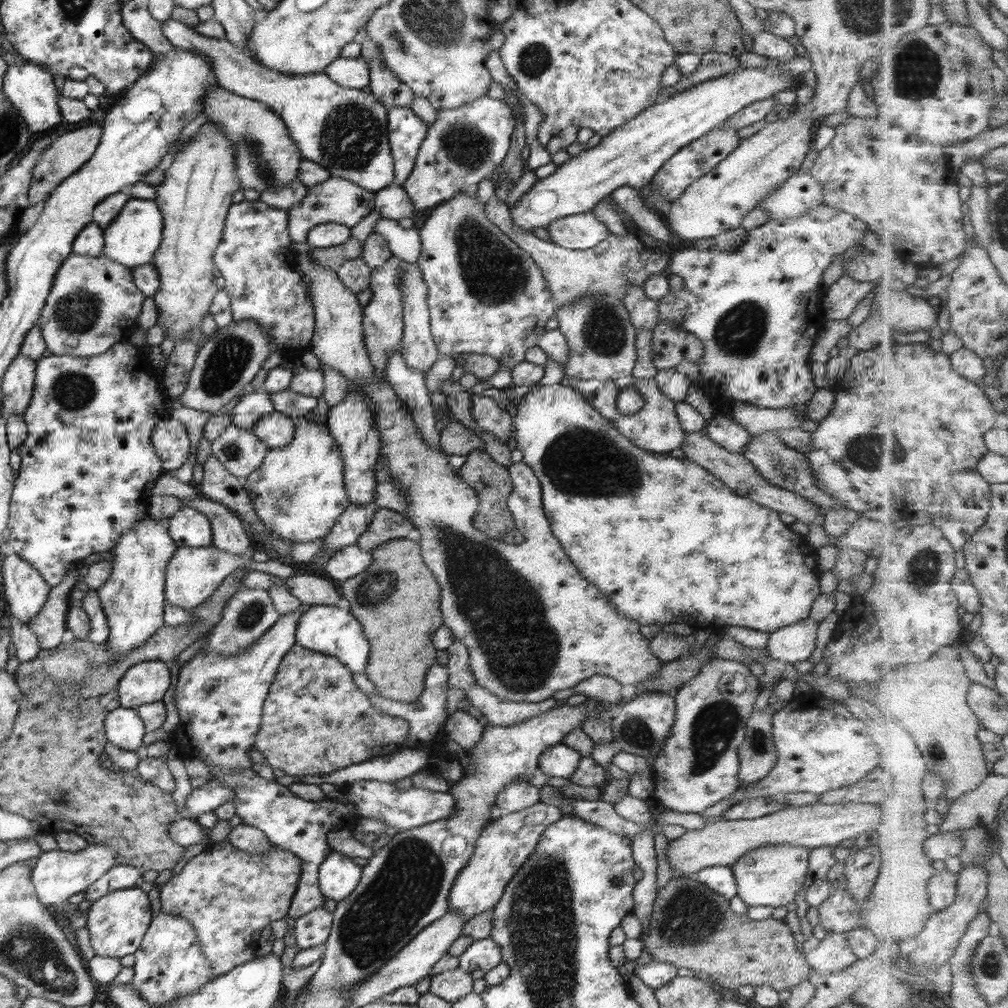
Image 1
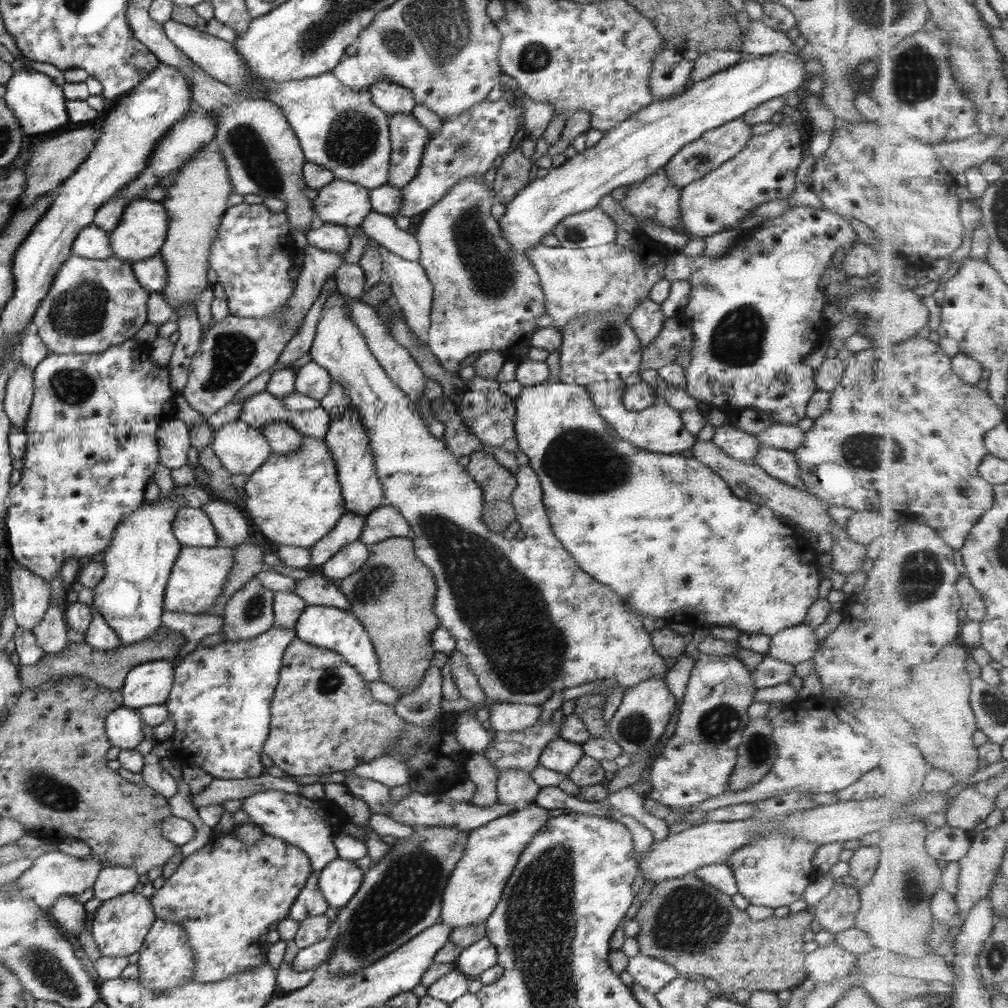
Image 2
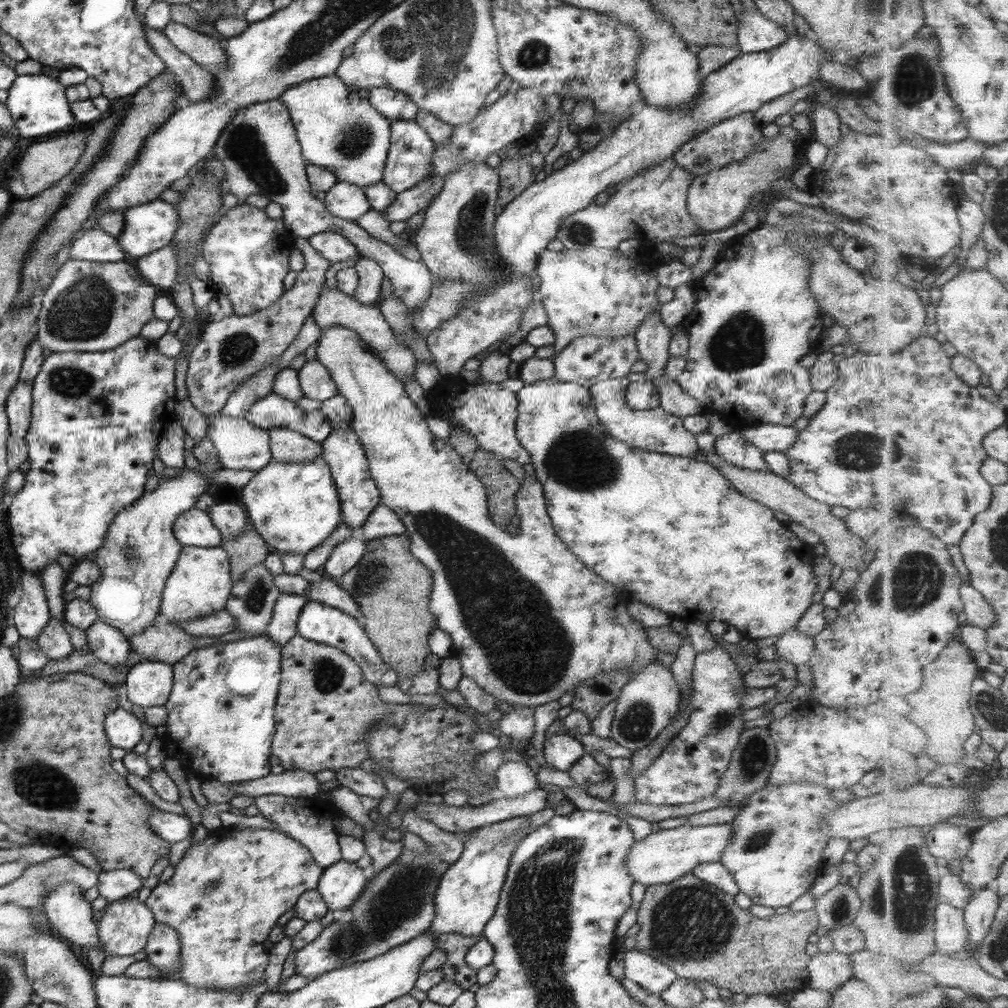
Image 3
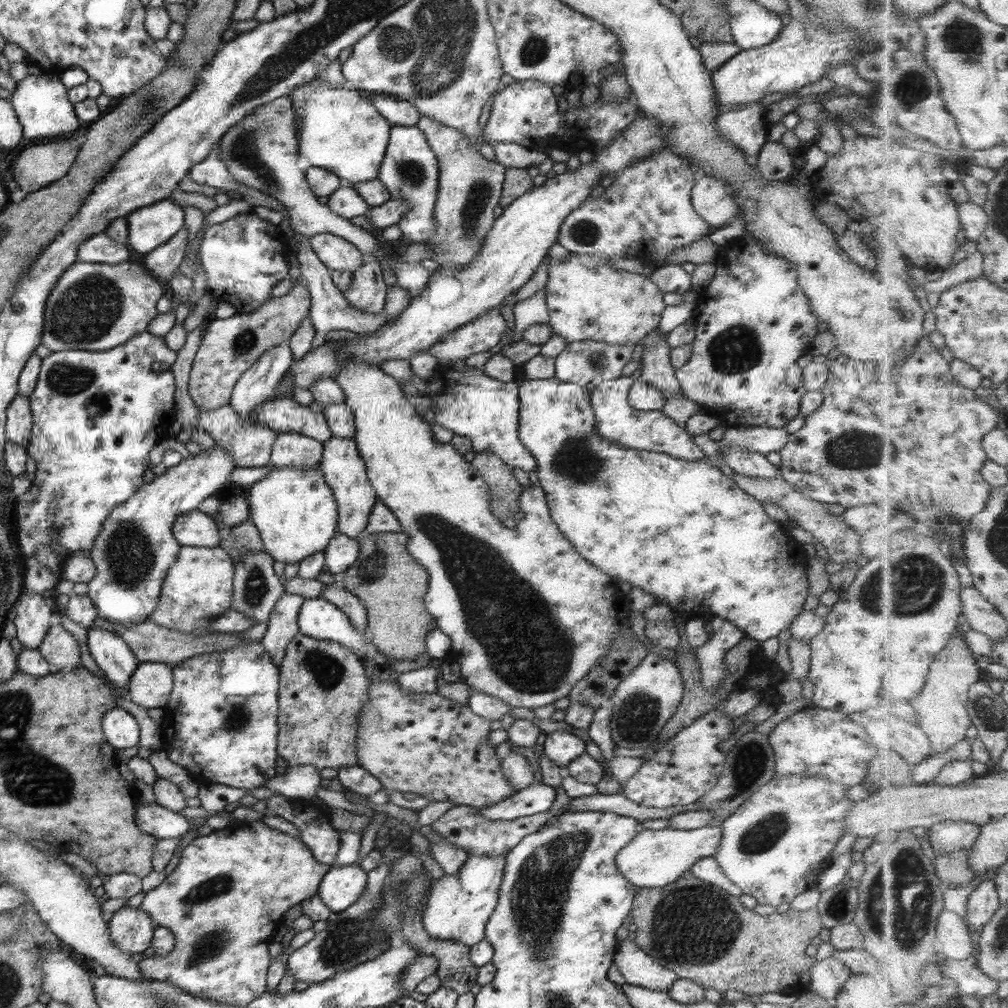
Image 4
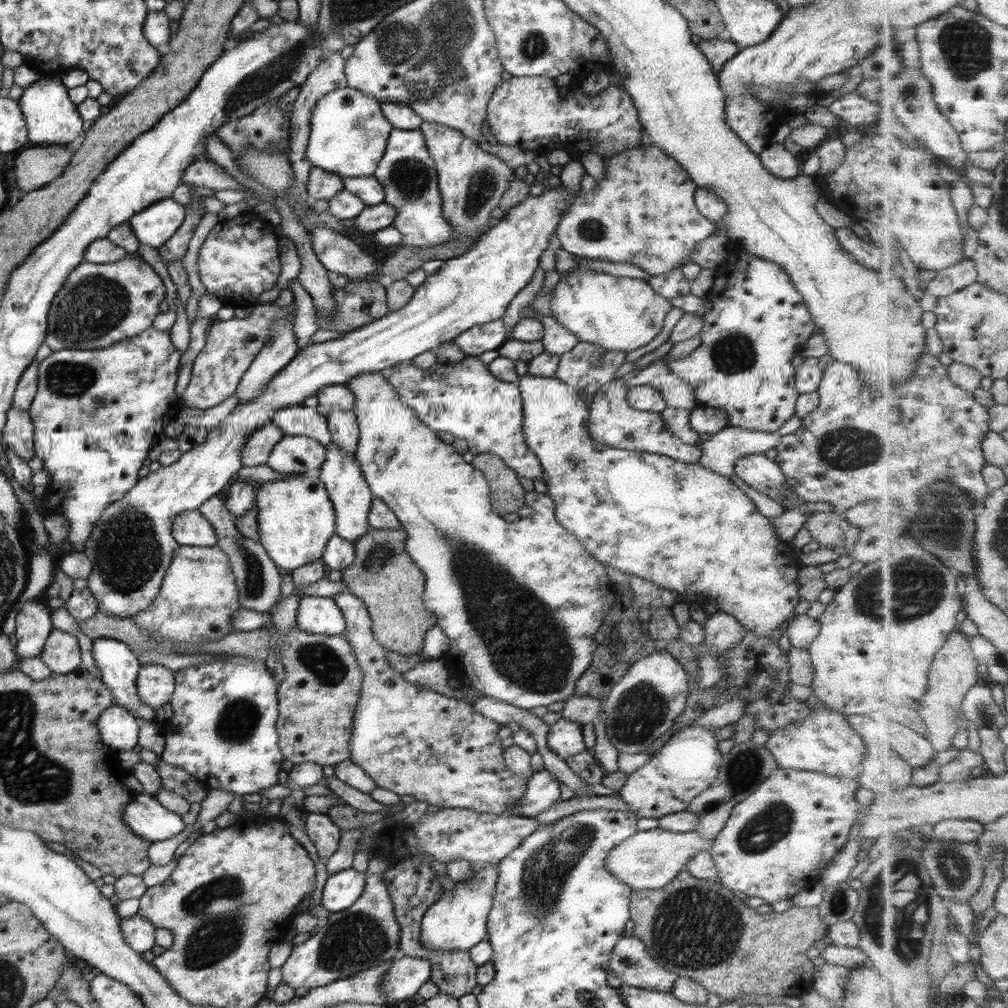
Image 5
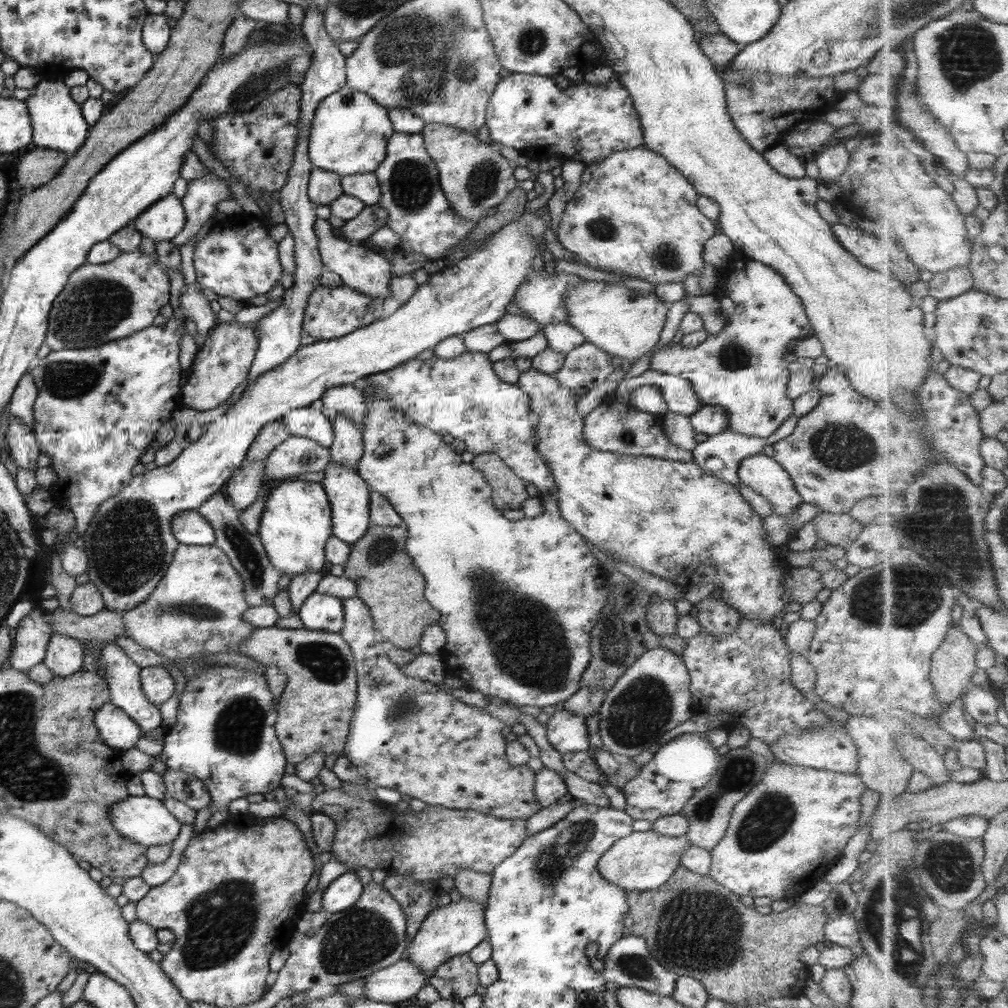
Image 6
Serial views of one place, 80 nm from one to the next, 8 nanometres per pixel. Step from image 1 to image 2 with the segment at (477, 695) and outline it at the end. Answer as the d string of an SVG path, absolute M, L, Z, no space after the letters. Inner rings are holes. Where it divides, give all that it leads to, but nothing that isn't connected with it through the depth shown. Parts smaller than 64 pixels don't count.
M493 703L487 706L487 724L497 732L521 732L536 722L541 704Z

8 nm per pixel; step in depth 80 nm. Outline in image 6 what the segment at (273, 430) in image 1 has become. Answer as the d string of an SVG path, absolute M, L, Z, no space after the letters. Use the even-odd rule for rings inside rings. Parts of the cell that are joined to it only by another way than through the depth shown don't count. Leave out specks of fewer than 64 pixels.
M289 435L281 444L278 444L263 461L264 474L271 480L292 480L303 472L321 472L330 461L328 448L319 446L314 440L302 436Z

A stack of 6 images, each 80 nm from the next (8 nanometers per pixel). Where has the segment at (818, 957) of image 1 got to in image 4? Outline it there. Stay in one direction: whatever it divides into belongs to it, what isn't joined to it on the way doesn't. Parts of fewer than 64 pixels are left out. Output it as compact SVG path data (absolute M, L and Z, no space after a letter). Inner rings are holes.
M833 957L818 959L808 968L808 990L832 1003L837 991L852 972L840 960Z

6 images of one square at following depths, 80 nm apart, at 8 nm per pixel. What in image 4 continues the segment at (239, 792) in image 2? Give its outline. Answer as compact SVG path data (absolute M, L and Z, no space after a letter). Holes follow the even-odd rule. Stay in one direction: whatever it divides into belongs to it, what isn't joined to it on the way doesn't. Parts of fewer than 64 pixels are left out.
M300 765L288 767L282 776L275 776L265 780L261 788L268 788L271 792L289 800L307 799L316 797L320 785L320 774L317 769Z

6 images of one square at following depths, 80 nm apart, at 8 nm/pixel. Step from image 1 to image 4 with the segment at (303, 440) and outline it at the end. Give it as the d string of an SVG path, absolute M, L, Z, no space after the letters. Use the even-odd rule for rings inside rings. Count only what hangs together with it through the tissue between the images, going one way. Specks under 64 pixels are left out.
M319 464L306 469L293 467L275 467L269 465L268 473L247 488L248 518L258 531L264 552L273 560L285 563L297 563L310 554L323 551L336 532L338 512L332 490L325 482Z

